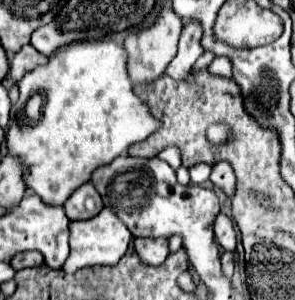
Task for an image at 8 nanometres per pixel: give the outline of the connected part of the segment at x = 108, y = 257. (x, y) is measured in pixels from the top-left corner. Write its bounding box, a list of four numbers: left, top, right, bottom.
[63,207,131,271]

